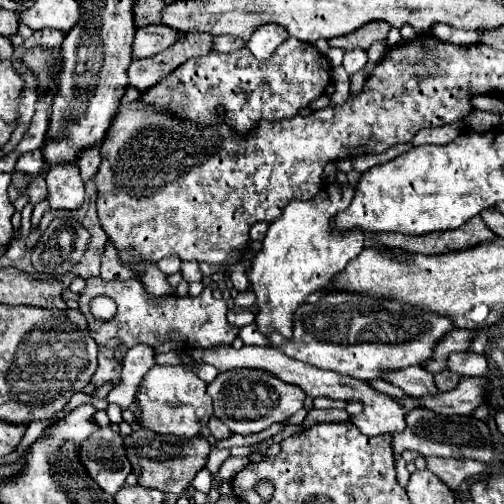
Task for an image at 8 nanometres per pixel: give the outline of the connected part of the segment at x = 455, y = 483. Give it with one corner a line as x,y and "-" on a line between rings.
430,456
430,458
426,458
426,462
428,462
428,470
434,472
452,490
456,490
466,478
488,472
484,462
476,462
470,458
436,458
436,456

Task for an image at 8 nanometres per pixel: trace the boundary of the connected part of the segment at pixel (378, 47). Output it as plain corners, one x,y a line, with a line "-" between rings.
374,42
374,44
368,48
370,62
380,62
380,58
384,58
386,52
388,52
388,44
386,44
386,42

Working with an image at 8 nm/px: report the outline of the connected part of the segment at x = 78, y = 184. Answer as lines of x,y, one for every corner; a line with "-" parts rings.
58,164
46,174
52,210
78,210
84,202
84,184
76,164

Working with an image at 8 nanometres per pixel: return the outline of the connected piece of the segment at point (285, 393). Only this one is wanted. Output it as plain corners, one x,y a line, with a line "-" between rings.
226,372
224,376
216,376
216,380
208,386
208,394
214,400
214,416
218,416
234,434
250,436
270,428
276,422
284,422
294,416
304,406
304,392
292,384
284,384
276,380
276,376
268,376
266,372

